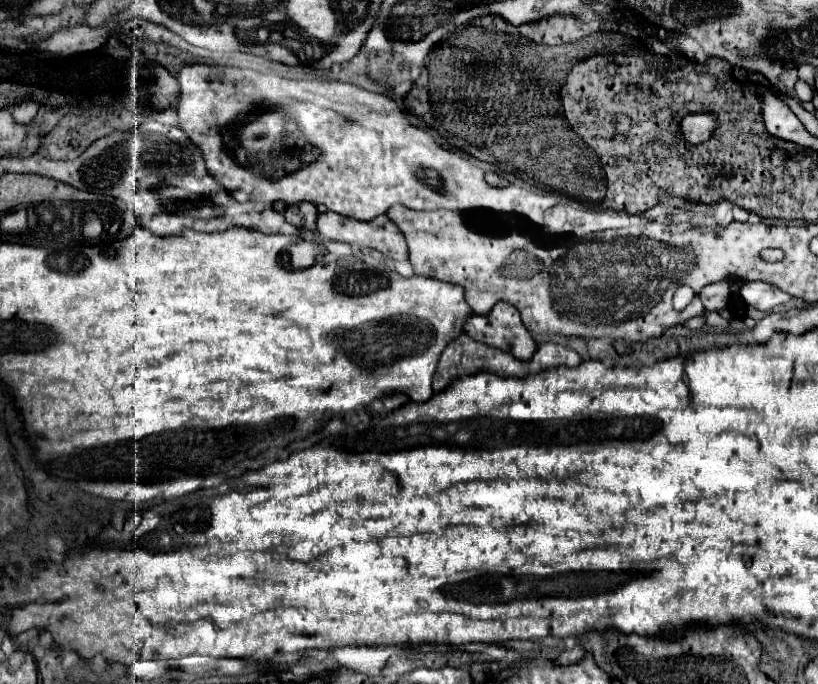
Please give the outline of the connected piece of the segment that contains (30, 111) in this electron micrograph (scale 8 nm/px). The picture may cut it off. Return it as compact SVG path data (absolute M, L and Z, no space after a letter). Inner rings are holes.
M24 99L24 103L16 103L12 107L12 115L18 123L30 123L36 117L38 109L40 109L40 103L36 103L32 99Z

